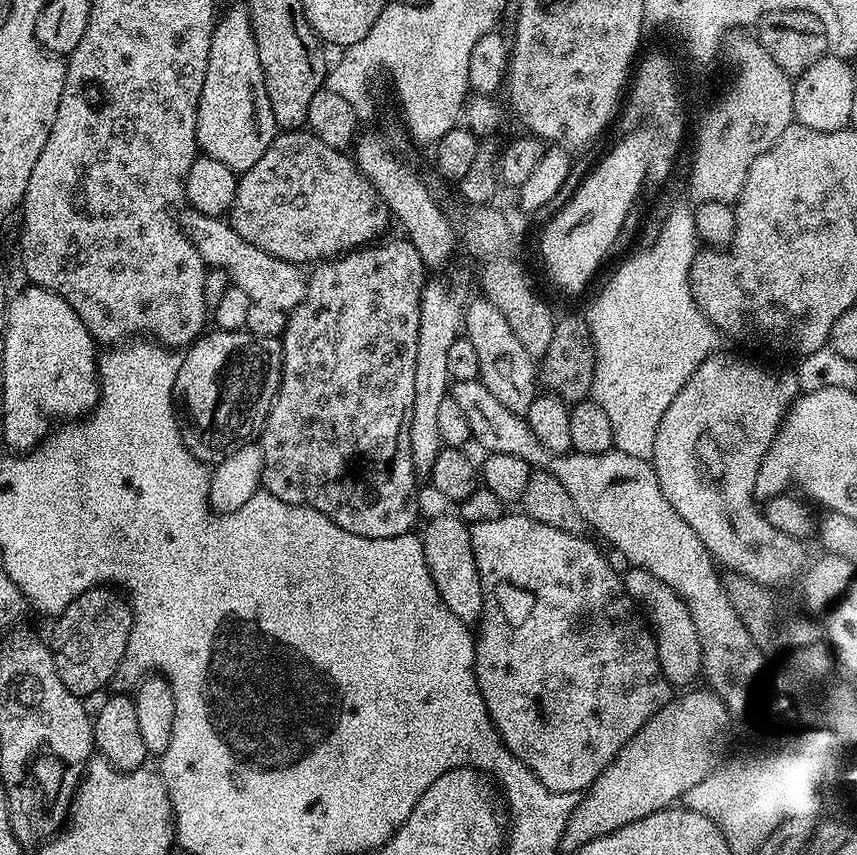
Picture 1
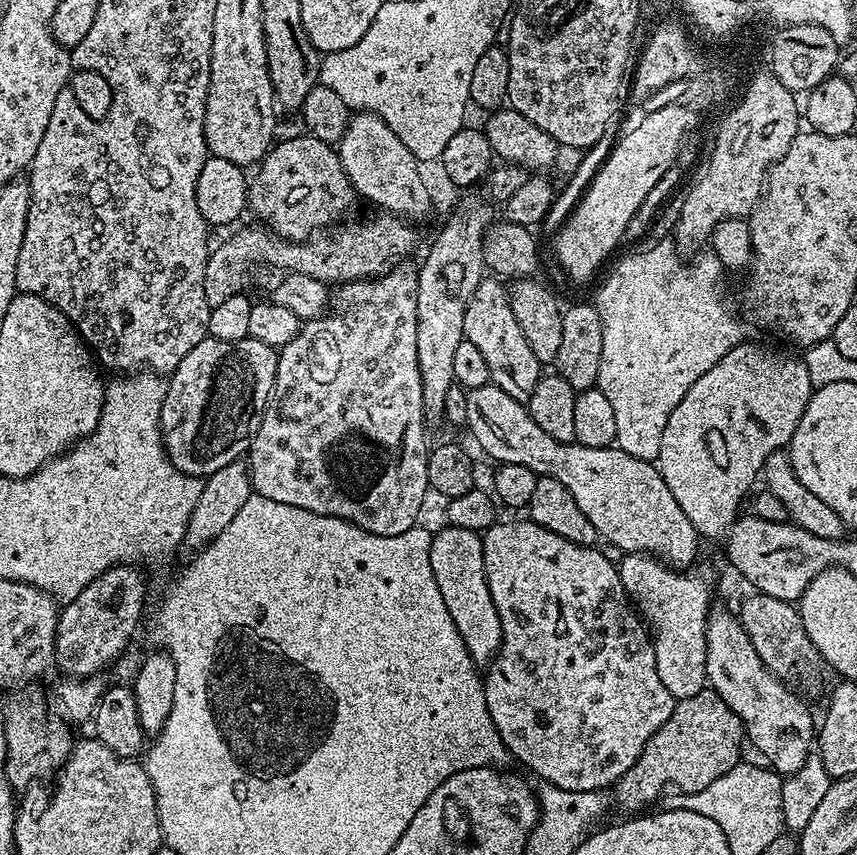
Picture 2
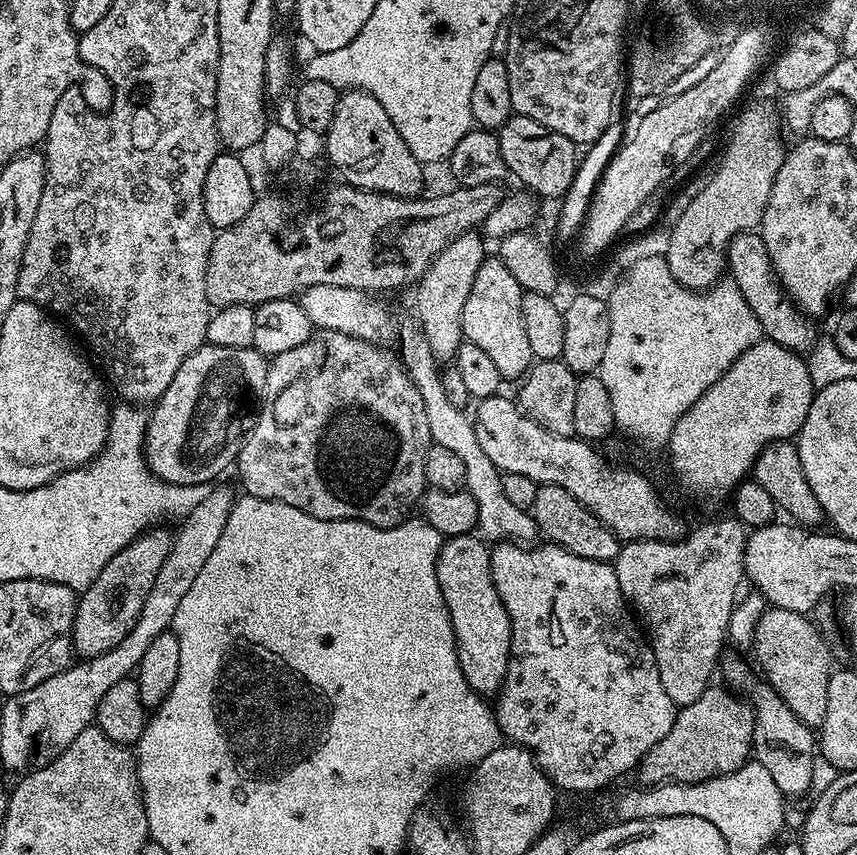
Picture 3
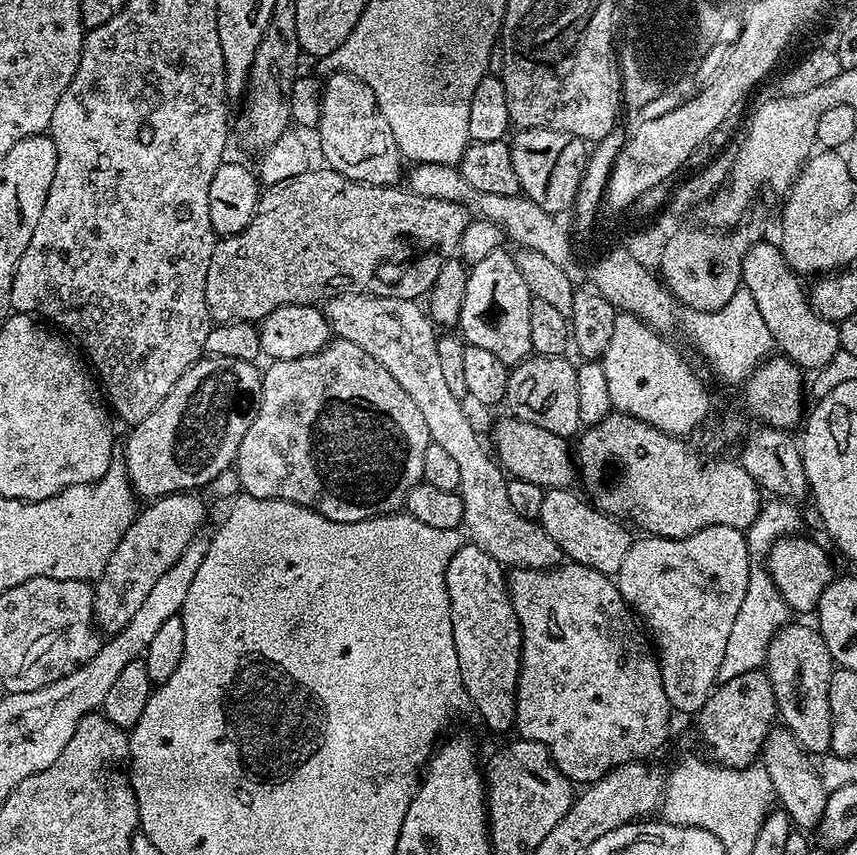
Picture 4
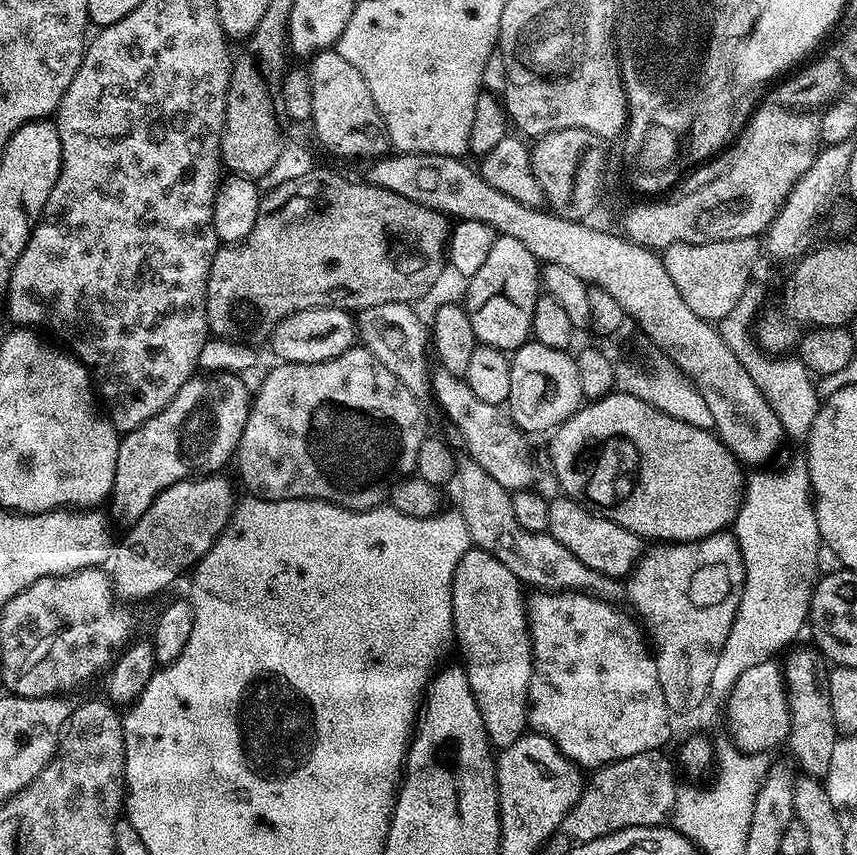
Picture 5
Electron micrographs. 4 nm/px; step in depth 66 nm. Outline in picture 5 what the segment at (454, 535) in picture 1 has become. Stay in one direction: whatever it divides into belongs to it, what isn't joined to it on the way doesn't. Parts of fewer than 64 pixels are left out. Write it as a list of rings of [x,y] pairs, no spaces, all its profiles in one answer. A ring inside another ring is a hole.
[[[473,546],[468,549],[466,554],[462,554],[462,562],[458,562],[458,566],[454,570],[454,578],[452,579],[452,631],[454,633],[454,644],[457,649],[460,647],[460,656],[464,659],[462,667],[466,678],[470,682],[470,690],[474,694],[474,702],[478,702],[478,714],[482,714],[482,722],[486,726],[488,742],[497,749],[508,748],[514,742],[518,742],[518,738],[525,735],[528,728],[528,687],[532,677],[532,636],[528,632],[526,592],[523,591],[525,589],[522,587],[518,577],[512,574],[495,557],[494,553],[487,552],[486,549],[480,547]]]

